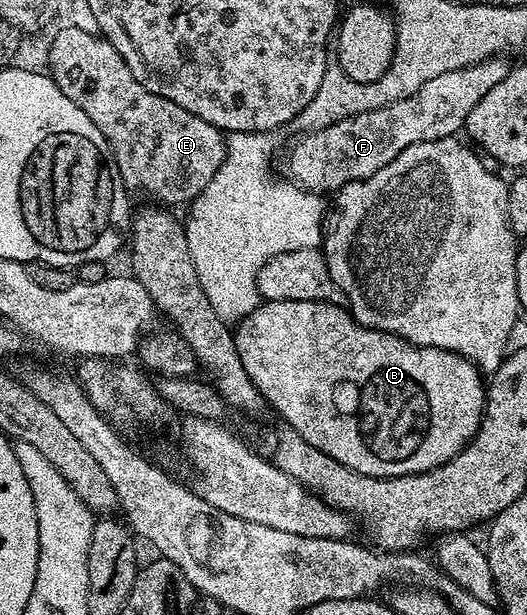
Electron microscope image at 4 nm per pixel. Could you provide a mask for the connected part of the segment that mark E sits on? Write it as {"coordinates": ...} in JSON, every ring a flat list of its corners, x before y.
{"coordinates":[[75,26,59,29,49,51,48,65,51,80,57,89,61,89,61,93,65,93,65,97,69,97,69,101,80,107,85,117,89,117,89,121,101,129,101,137,105,137,113,153,123,183,132,192,144,191,155,198,152,200,163,205,187,205,199,196,205,185,209,185,213,173,221,169,227,156,224,132,209,125,209,121,201,121,201,117,181,109,181,105,173,105,173,101,145,89,145,85,133,77,121,53,117,53,115,46,102,34,87,33]]}

